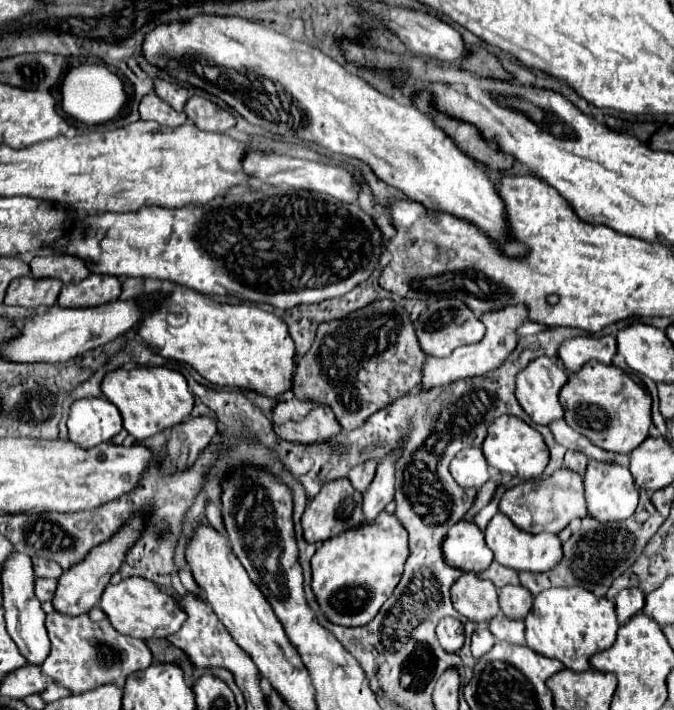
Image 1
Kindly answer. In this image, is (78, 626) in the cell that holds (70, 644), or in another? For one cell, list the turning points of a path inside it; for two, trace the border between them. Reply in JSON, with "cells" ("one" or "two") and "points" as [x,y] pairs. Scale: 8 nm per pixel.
{"cells":"one","points":[[72,635]]}

